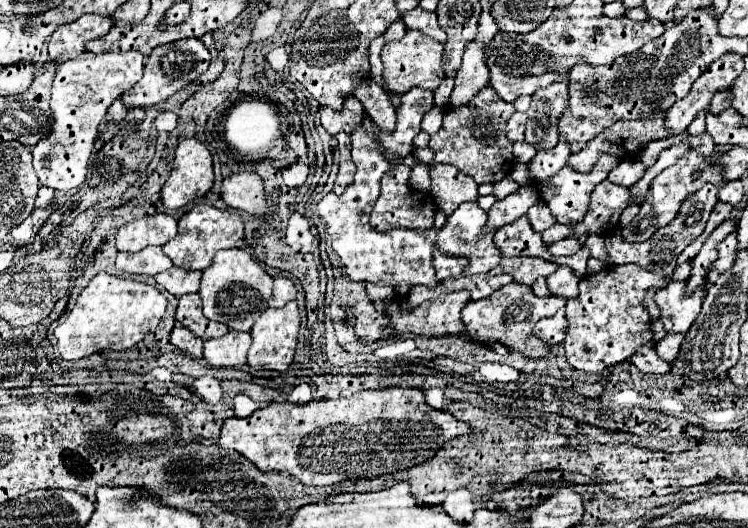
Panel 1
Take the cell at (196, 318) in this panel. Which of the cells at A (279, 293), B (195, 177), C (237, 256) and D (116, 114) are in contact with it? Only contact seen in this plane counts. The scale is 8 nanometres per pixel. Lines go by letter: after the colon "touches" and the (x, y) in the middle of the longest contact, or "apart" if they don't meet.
A: apart
B: apart
C: touches (207, 317)
D: apart

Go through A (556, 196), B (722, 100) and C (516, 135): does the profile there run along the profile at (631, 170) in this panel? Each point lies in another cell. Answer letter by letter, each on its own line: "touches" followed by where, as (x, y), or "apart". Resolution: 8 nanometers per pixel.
A: touches (611, 169)
B: apart
C: apart

